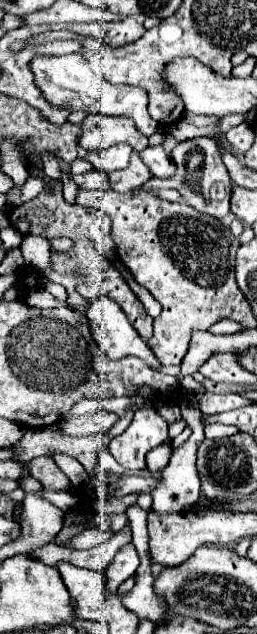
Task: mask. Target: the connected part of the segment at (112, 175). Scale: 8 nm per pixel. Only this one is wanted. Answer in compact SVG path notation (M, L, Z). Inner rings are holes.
M135 154L135 156L131 156L127 168L117 170L117 172L109 172L107 176L109 176L109 186L115 192L129 192L129 190L143 186L151 178L151 172L145 168L139 154Z

